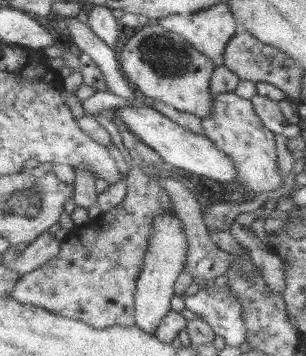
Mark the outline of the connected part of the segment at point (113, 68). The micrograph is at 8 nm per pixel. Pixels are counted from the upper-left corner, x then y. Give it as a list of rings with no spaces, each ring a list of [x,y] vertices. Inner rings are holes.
[[[62,17],[62,19],[69,28],[73,48],[87,54],[97,64],[109,91],[129,101],[137,101],[140,96],[138,92],[133,92],[129,82],[123,78],[124,74],[114,49],[103,43],[89,26],[77,18]]]

